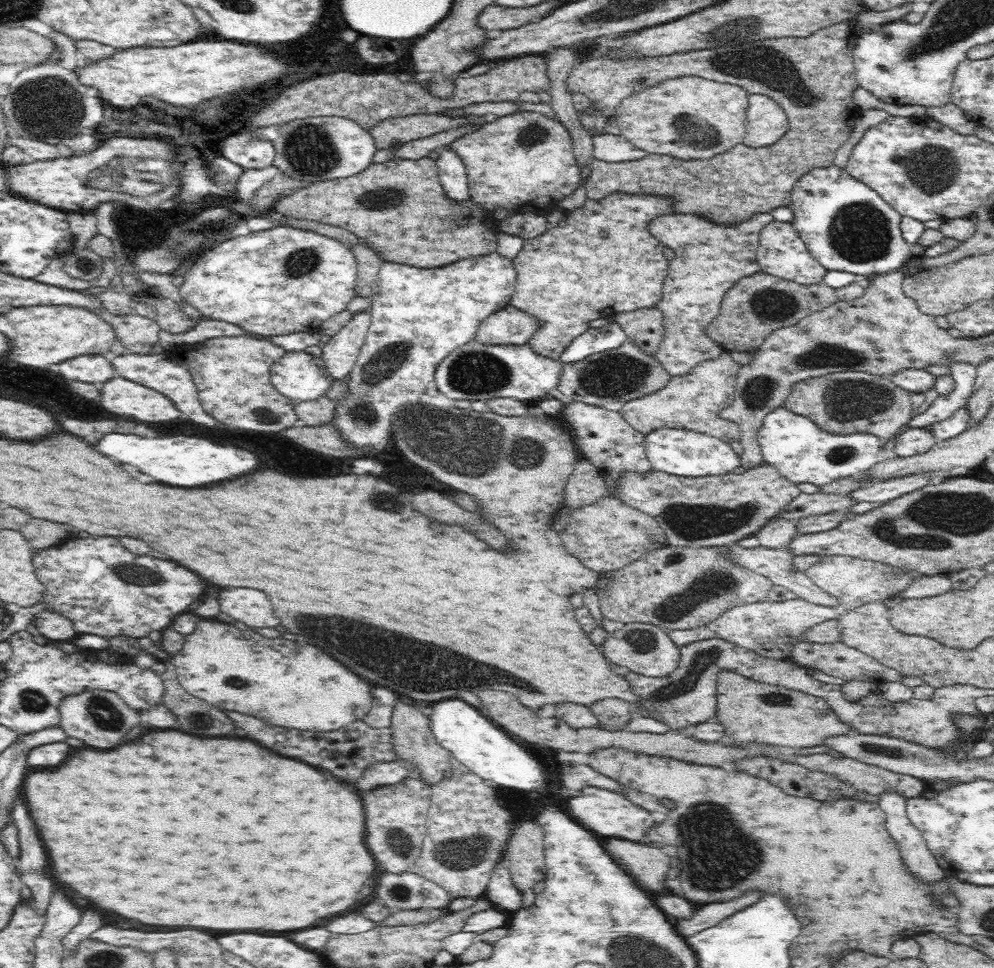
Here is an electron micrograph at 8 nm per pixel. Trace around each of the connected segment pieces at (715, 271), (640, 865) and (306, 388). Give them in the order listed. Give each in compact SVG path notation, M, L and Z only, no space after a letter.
M756 214L738 226L712 225L698 216L656 216L648 222L652 236L675 252L657 307L666 315L666 338L655 359L670 377L688 374L695 366L716 360L724 350L712 343L700 328L710 322L720 308L724 292L740 278L759 273L756 248L761 230L774 221L773 215Z
M610 838L604 840L604 850L614 858L616 864L622 866L622 870L630 870L630 874L646 888L664 892L662 880L668 870L669 856L659 848L652 848L652 845L638 844L630 840Z
M290 352L273 364L271 381L280 394L294 402L323 397L334 380L322 368L322 359Z

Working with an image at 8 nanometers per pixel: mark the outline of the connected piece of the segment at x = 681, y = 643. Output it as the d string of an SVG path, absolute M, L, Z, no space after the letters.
M796 597L782 602L765 600L735 606L705 626L690 630L665 630L665 634L678 649L703 639L721 639L769 658L790 660L790 648L803 640L807 629L836 618L833 608L816 606Z

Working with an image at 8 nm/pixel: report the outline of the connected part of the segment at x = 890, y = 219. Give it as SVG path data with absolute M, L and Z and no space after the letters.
M835 167L812 170L793 188L792 209L796 213L793 227L798 231L810 254L828 271L842 271L859 277L884 275L898 271L911 255L911 247L900 233L901 217L883 202L874 190L851 178L845 169Z

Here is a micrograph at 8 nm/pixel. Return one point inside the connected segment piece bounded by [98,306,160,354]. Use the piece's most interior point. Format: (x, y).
(137, 333)

